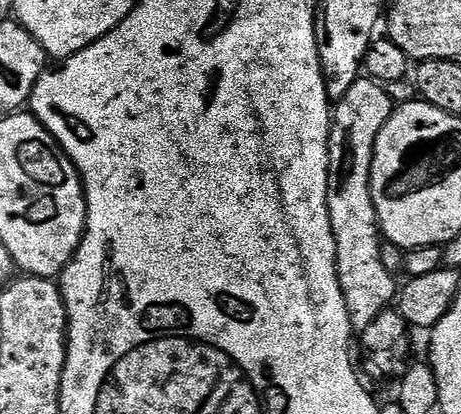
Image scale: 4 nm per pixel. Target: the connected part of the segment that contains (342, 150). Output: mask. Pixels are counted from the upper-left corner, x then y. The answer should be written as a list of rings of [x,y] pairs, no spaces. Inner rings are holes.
[[[369,76],[359,77],[348,92],[333,107],[330,124],[330,175],[328,176],[328,212],[332,220],[332,236],[336,236],[336,260],[338,261],[338,279],[340,292],[344,292],[344,304],[348,308],[350,325],[355,331],[363,332],[381,313],[395,301],[396,282],[395,275],[384,268],[382,259],[383,239],[380,237],[378,213],[372,200],[370,191],[370,173],[376,140],[388,124],[391,114],[396,109],[396,102],[390,99],[385,85],[379,84]]]

